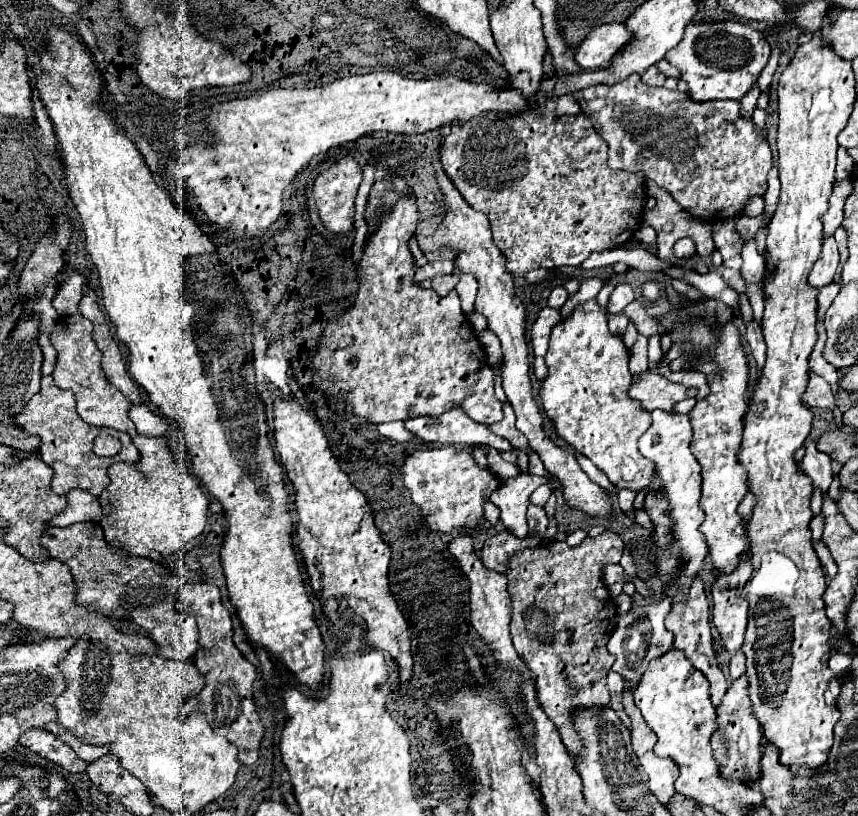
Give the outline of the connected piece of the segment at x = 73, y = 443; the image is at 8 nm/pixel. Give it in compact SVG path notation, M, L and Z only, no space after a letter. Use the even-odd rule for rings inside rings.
M43 376L41 390L27 402L23 408L23 414L17 414L13 420L19 428L27 430L29 434L35 434L41 438L41 460L53 468L51 478L51 490L59 496L65 496L67 492L79 488L93 496L101 496L101 492L109 486L109 466L115 462L129 462L135 466L139 462L139 450L135 448L133 440L119 430L113 428L95 428L81 420L81 416L75 410L75 396L69 390L61 390L55 386L51 376ZM99 434L109 434L121 440L121 452L111 458L101 458L93 452L93 440Z

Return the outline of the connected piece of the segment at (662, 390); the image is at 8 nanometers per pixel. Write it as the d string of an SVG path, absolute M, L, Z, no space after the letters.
M645 374L641 380L631 384L629 390L631 400L637 400L643 410L653 412L653 410L663 410L663 412L673 412L673 406L685 398L697 396L697 390L691 386L675 384L665 380L661 374Z

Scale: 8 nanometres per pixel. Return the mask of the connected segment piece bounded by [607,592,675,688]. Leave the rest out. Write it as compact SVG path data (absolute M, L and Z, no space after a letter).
M663 592L663 598L659 602L645 602L645 606L641 608L641 616L631 618L629 614L625 614L617 620L617 626L611 634L607 650L615 656L613 670L621 674L621 678L627 680L631 688L635 688L641 682L651 660L663 656L673 648L675 636L665 628L665 616L669 614L669 610L671 610L671 602L667 598L667 592Z

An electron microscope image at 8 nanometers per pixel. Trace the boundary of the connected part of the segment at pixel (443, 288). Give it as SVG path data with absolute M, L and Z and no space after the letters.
M437 274L433 280L431 280L431 288L439 294L439 296L445 296L449 290L453 290L459 282L459 276L457 274Z

